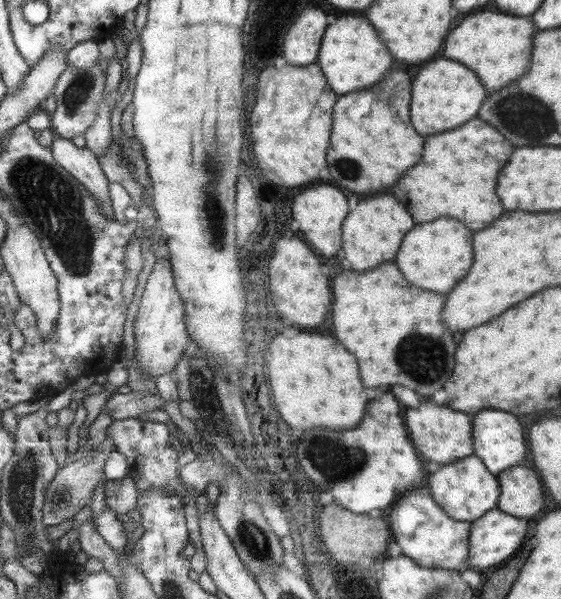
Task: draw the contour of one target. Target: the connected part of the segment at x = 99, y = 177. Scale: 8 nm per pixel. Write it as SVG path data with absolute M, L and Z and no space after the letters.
M60 135L55 136L52 148L57 160L101 201L103 214L112 221L116 216L112 210L108 179L101 159L89 147L77 147L72 140Z

